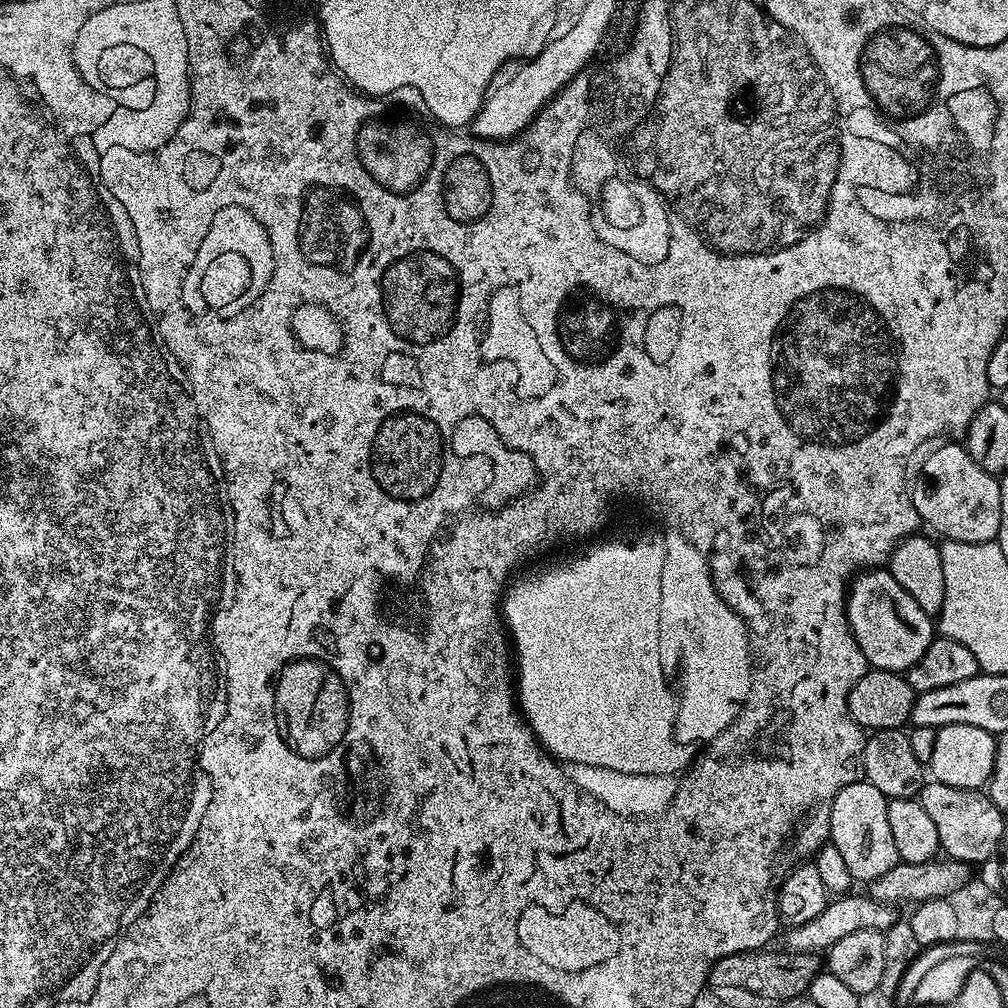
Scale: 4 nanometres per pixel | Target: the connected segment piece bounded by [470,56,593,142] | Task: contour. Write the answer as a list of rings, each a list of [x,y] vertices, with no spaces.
[[[540,56],[532,60],[525,59],[519,65],[521,68],[505,84],[497,83],[485,95],[470,125],[471,135],[481,140],[511,141],[563,93],[578,73],[585,71],[592,63],[589,56]]]

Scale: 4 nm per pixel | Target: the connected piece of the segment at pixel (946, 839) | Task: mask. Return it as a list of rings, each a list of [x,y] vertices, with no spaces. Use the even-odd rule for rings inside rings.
[[[929,779],[918,793],[922,810],[934,821],[943,855],[961,860],[969,866],[979,866],[997,855],[996,847],[1004,836],[1006,817],[994,806],[992,797],[974,788],[955,788]]]

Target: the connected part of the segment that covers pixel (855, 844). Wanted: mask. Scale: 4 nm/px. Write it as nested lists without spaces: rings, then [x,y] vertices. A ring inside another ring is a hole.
[[[861,778],[850,786],[838,790],[834,806],[830,810],[830,843],[838,848],[850,870],[853,881],[871,882],[882,878],[886,870],[901,863],[898,849],[894,847],[894,838],[890,835],[890,821],[886,819],[888,797],[878,790],[878,786],[869,784]]]

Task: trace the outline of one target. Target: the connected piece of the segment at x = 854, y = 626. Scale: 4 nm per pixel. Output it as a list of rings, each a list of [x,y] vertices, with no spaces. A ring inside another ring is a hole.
[[[883,567],[861,571],[851,581],[846,607],[852,637],[872,668],[907,673],[908,668],[926,654],[934,638],[933,617],[928,616]]]

